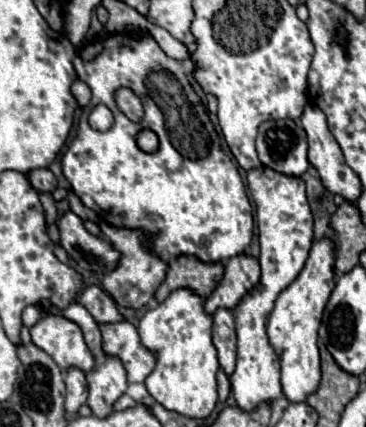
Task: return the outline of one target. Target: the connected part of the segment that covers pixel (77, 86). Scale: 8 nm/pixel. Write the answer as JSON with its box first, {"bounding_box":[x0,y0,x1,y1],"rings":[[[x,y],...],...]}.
{"bounding_box":[72,80,90,106],"rings":[[[76,80],[76,82],[74,82],[72,94],[76,96],[76,100],[78,100],[80,106],[86,106],[86,104],[90,102],[90,88],[88,88],[88,84],[82,82],[82,80]]]}

